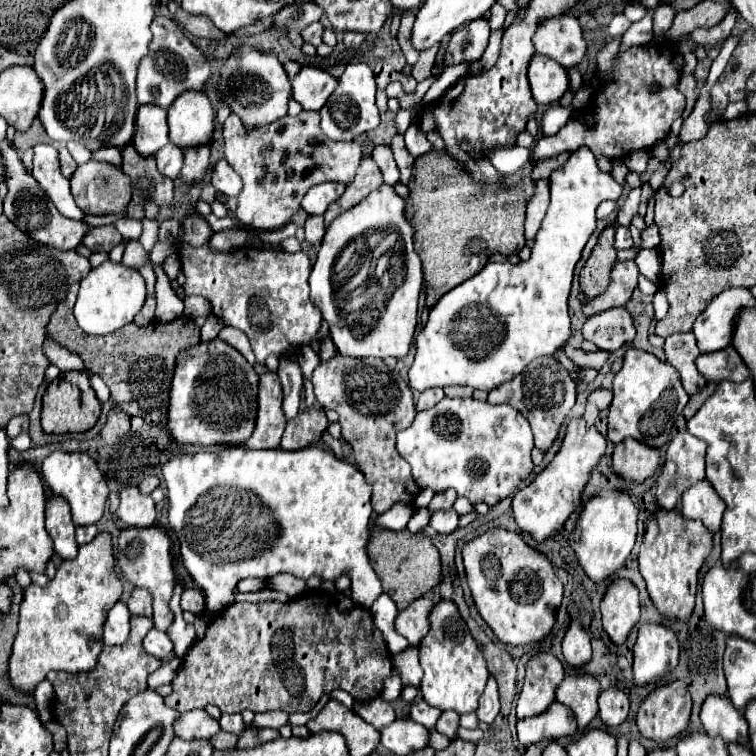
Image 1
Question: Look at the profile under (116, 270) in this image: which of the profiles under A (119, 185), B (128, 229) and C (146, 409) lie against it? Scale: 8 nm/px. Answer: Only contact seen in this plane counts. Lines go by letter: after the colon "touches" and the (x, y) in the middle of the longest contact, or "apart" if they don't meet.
A: apart
B: apart
C: touches (82, 329)

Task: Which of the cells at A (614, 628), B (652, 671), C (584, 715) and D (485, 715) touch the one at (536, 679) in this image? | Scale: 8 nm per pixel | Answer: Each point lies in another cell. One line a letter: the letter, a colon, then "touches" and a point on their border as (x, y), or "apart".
A: apart
B: apart
C: touches (559, 684)
D: apart

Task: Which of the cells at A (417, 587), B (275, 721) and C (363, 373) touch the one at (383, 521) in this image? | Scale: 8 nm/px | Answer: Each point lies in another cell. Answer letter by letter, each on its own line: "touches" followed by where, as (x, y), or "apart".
A: touches (390, 529)
B: apart
C: touches (393, 504)

